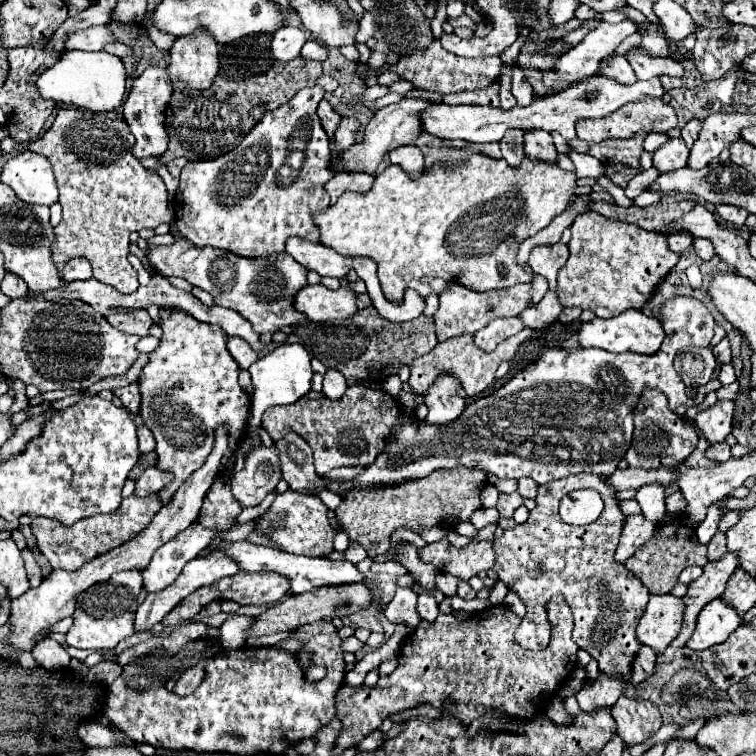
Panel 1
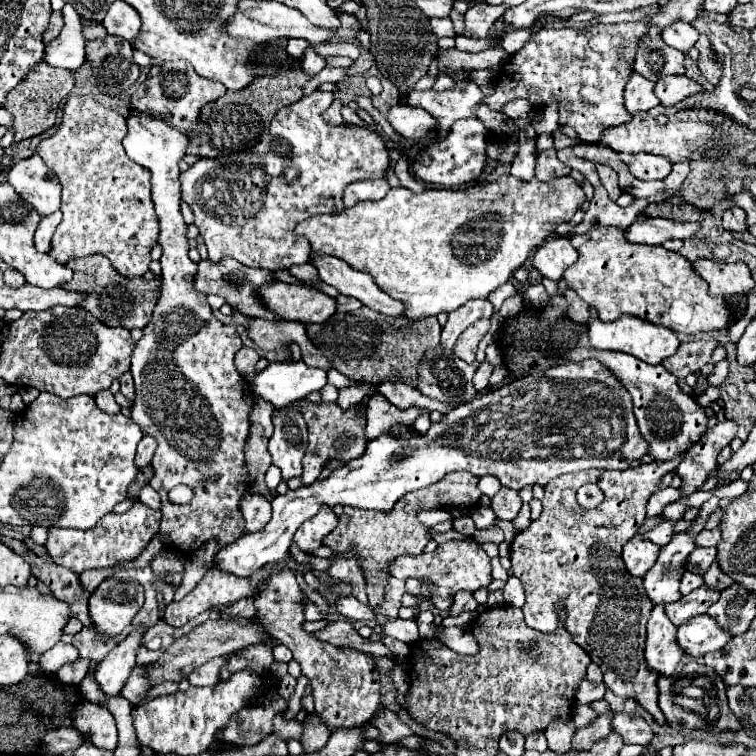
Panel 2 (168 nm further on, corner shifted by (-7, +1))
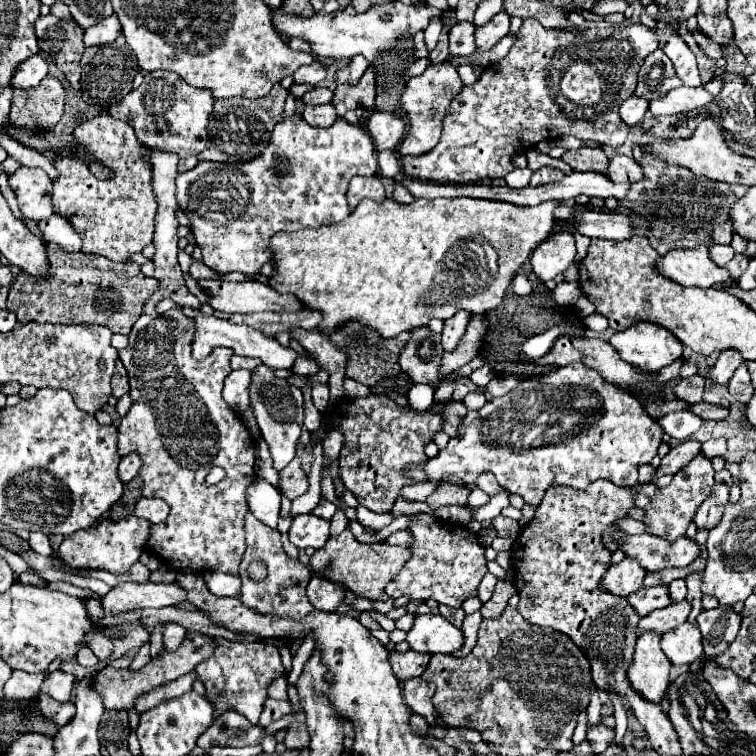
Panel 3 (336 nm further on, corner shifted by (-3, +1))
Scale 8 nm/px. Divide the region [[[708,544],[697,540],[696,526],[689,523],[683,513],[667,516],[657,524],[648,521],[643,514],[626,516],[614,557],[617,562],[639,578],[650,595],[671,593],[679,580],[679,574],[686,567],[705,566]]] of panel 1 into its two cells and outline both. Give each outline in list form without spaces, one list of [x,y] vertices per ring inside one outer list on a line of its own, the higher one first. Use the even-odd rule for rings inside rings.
[[[683,513],[668,515],[656,524],[653,536],[647,539],[646,544],[641,545],[623,566],[639,578],[650,595],[667,594],[671,593],[679,580],[680,572],[686,567],[691,565],[702,567],[709,562],[707,552],[708,544],[701,544],[697,540],[696,526],[689,523],[687,516],[683,516]]]
[[[643,514],[626,516],[614,557],[617,562],[626,563],[647,539],[653,536],[656,524]]]

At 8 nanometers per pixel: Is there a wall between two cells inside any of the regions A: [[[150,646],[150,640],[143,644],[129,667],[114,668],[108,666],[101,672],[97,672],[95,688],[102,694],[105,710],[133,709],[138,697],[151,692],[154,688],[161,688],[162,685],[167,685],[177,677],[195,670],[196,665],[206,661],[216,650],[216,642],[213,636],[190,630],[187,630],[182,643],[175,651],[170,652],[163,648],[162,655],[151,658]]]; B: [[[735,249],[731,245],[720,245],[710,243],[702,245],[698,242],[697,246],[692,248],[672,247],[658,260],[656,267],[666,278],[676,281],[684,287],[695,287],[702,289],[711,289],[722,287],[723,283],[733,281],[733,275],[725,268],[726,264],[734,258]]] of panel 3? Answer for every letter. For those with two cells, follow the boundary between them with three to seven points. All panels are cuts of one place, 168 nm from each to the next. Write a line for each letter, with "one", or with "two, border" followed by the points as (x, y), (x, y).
A: two, border (152, 658), (136, 670), (129, 668)
B: two, border (709, 245), (708, 255), (719, 266), (724, 268)

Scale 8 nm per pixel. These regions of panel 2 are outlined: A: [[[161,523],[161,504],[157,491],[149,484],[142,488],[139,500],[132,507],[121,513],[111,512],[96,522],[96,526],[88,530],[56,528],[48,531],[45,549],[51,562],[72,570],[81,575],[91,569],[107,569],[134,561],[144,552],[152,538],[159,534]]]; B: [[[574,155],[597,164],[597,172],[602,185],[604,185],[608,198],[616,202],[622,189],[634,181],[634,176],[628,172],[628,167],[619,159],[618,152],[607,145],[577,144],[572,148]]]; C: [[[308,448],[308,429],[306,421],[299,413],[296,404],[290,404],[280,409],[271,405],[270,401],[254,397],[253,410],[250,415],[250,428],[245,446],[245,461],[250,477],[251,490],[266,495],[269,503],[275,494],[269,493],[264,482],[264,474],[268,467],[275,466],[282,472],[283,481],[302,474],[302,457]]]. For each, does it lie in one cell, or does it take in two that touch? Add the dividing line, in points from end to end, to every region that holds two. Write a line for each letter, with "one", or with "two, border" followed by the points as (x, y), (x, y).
A: two, border (139, 500), (140, 503), (160, 510)
B: two, border (597, 164), (606, 164), (617, 174), (618, 185), (621, 189)
C: two, border (276, 409), (272, 413), (273, 430), (267, 443), (271, 465)

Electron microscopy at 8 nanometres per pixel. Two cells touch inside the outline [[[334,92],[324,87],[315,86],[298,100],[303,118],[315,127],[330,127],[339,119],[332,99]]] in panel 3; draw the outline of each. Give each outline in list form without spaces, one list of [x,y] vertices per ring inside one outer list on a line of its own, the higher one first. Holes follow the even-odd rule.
[[[315,86],[312,90],[308,91],[298,100],[298,107],[305,106],[320,106],[325,103],[331,103],[334,97],[334,92],[324,87]]]
[[[325,103],[316,107],[305,106],[302,107],[302,112],[304,120],[315,127],[330,127],[336,122],[336,119],[339,119],[332,103]]]

